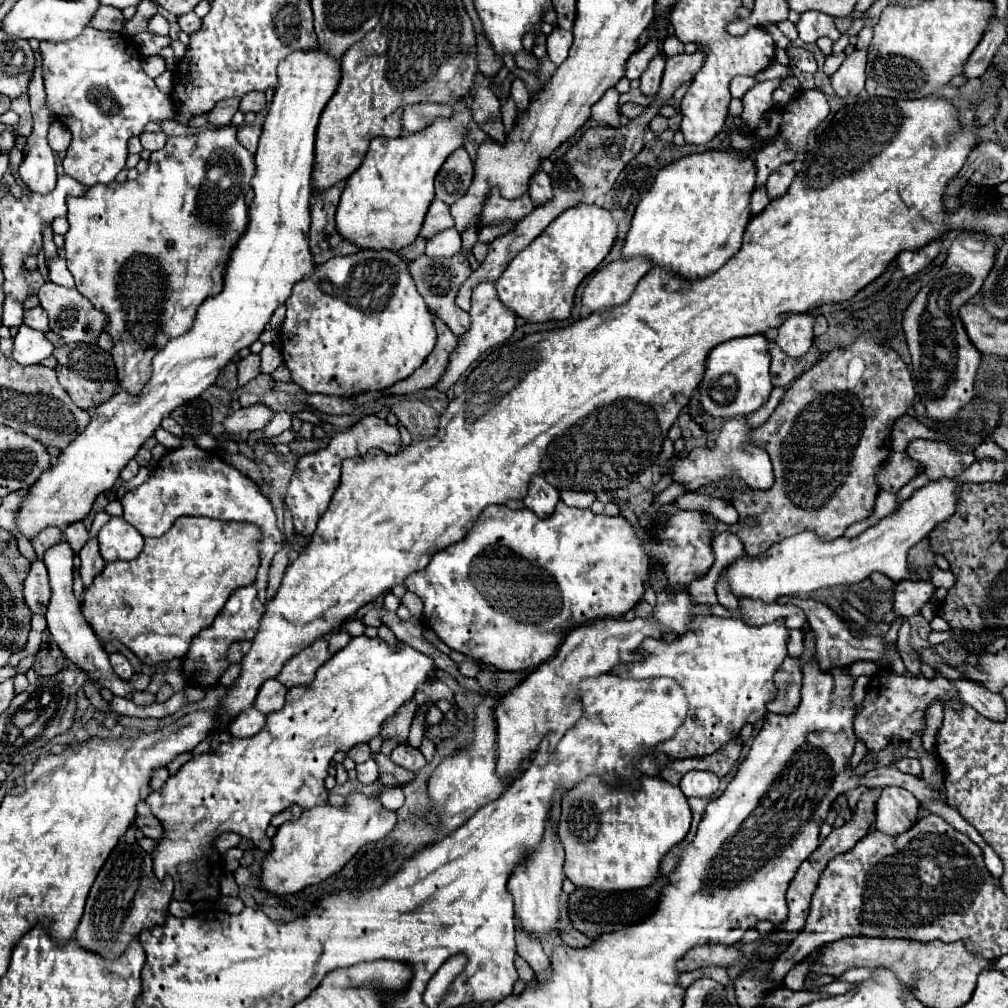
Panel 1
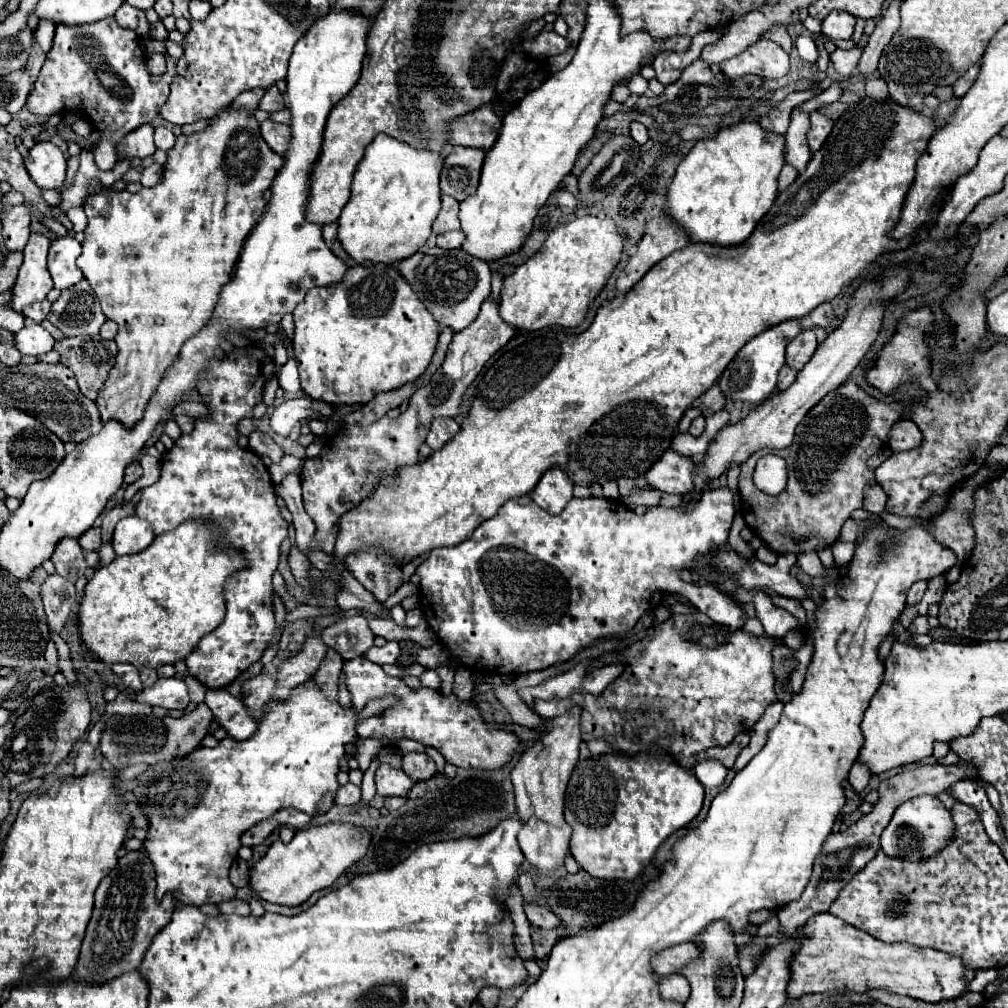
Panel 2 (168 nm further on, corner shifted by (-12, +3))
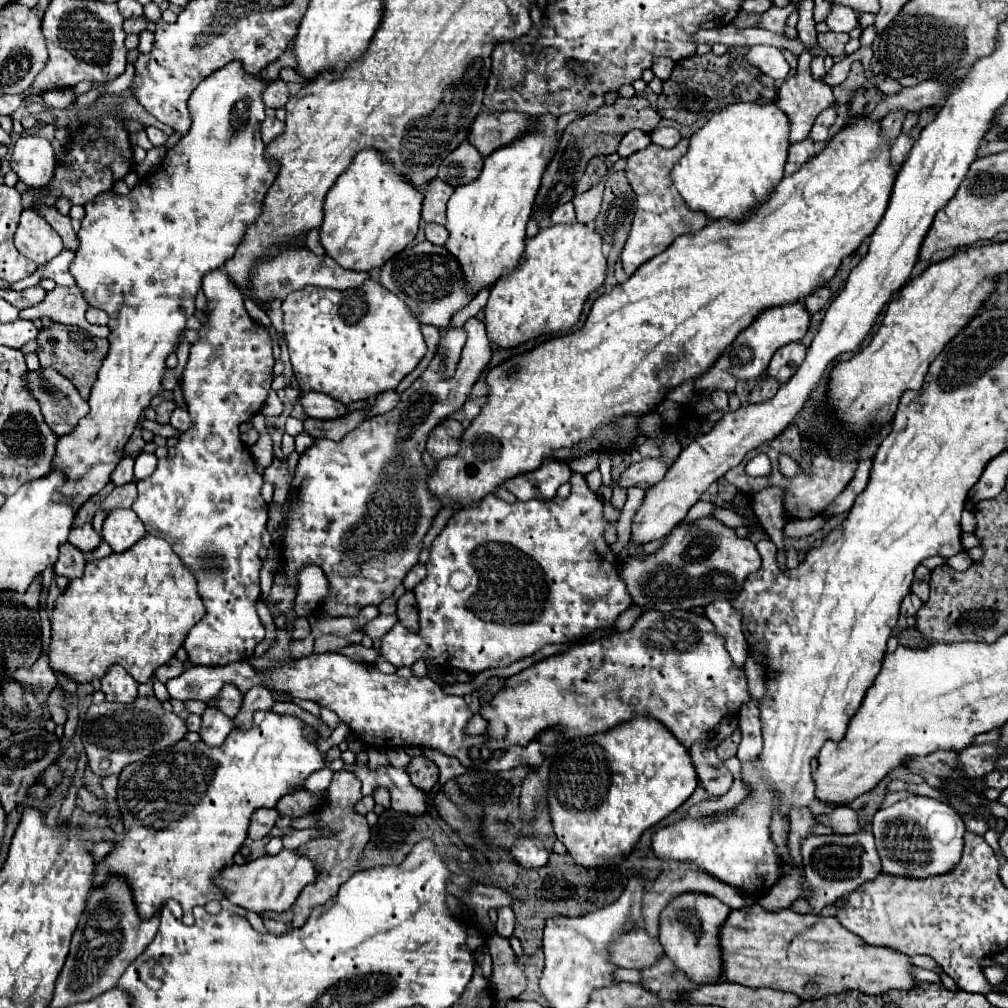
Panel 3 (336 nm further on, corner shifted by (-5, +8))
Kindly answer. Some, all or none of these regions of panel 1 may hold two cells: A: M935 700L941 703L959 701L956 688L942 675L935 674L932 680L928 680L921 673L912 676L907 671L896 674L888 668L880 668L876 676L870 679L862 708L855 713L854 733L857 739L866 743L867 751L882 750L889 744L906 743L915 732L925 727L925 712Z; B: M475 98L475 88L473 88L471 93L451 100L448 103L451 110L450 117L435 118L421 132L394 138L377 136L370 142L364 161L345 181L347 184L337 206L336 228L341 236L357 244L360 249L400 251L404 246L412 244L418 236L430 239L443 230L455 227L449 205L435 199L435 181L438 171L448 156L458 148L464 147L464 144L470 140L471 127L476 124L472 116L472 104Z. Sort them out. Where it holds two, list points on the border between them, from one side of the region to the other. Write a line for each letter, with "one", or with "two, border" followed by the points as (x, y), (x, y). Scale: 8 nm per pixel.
A: one
B: two, border (435, 199), (427, 207), (427, 212), (418, 232), (419, 235)

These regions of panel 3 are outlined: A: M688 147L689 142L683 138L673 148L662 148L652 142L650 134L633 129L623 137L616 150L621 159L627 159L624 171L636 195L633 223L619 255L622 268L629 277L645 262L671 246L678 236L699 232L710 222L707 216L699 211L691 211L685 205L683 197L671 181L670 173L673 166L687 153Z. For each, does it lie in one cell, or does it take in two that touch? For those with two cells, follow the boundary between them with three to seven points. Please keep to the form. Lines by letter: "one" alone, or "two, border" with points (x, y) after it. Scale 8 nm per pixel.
A: two, border (651, 140), (646, 146), (637, 149), (626, 158)

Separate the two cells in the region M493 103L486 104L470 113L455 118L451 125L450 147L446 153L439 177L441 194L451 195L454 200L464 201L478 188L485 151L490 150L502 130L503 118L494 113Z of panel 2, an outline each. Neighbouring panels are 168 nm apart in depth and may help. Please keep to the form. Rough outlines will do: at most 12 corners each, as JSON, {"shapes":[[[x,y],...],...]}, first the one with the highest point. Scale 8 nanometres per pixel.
{"shapes":[[[493,103],[455,118],[450,146],[490,150],[503,118]],[[450,146],[441,194],[464,201],[478,188],[485,152]]]}

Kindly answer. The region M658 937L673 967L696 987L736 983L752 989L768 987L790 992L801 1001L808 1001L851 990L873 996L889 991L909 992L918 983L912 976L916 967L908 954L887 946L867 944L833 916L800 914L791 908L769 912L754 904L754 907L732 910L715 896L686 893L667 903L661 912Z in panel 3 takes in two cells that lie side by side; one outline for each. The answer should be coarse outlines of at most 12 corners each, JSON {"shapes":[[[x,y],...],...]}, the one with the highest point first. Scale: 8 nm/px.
{"shapes":[[[686,893],[660,914],[666,957],[688,983],[725,982],[732,909]],[[732,910],[725,982],[801,1001],[917,987],[833,916]]]}

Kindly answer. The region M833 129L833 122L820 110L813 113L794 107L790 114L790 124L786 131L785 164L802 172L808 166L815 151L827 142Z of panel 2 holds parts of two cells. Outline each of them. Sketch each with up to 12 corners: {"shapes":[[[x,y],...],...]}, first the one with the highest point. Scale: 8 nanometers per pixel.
{"shapes":[[[811,113],[790,114],[785,164],[802,172],[813,152],[807,145]],[[820,110],[810,117],[807,134],[810,151],[819,151],[827,142],[833,122]]]}

